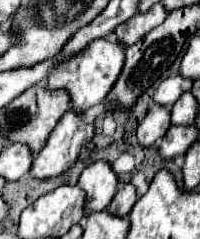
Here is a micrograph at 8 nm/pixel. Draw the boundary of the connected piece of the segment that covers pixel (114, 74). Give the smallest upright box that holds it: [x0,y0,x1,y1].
[47,40,125,112]

